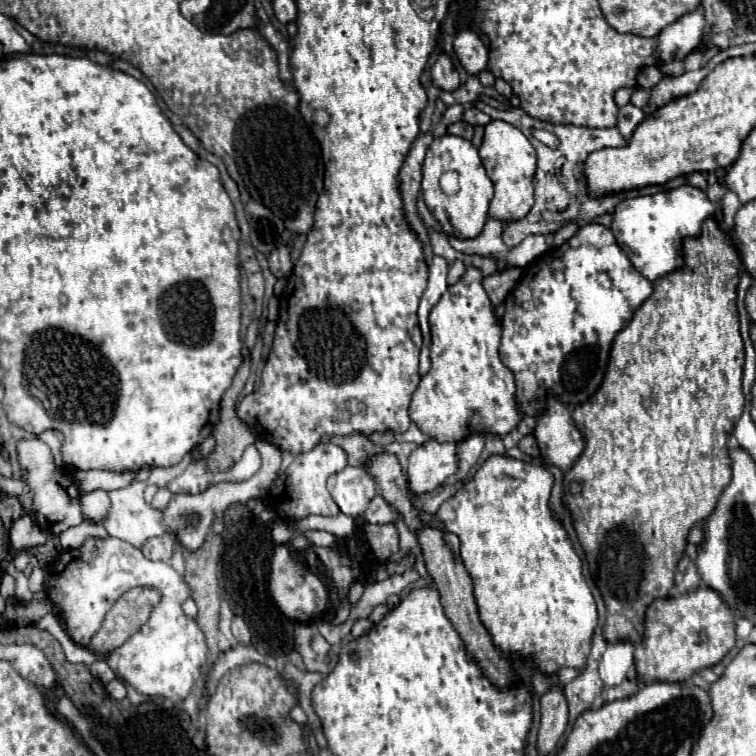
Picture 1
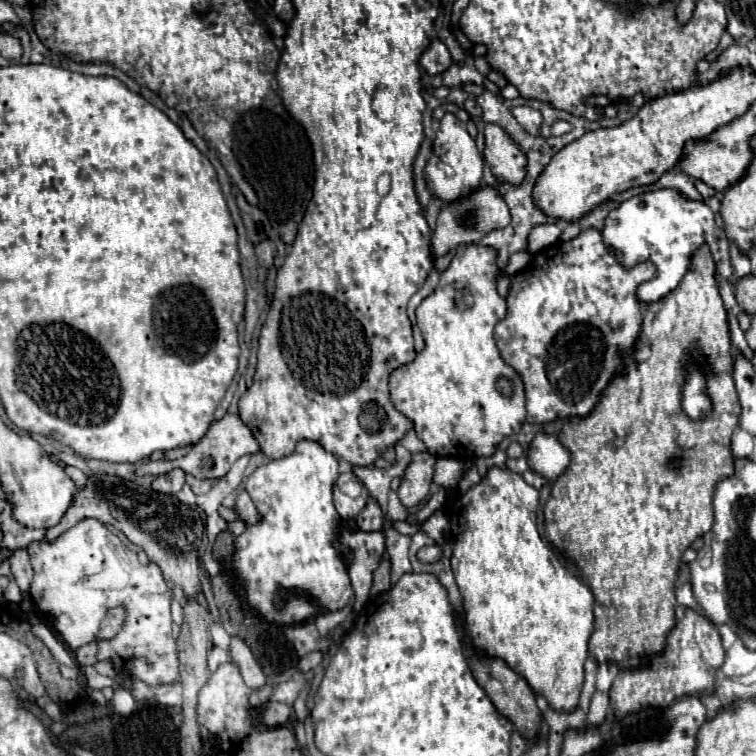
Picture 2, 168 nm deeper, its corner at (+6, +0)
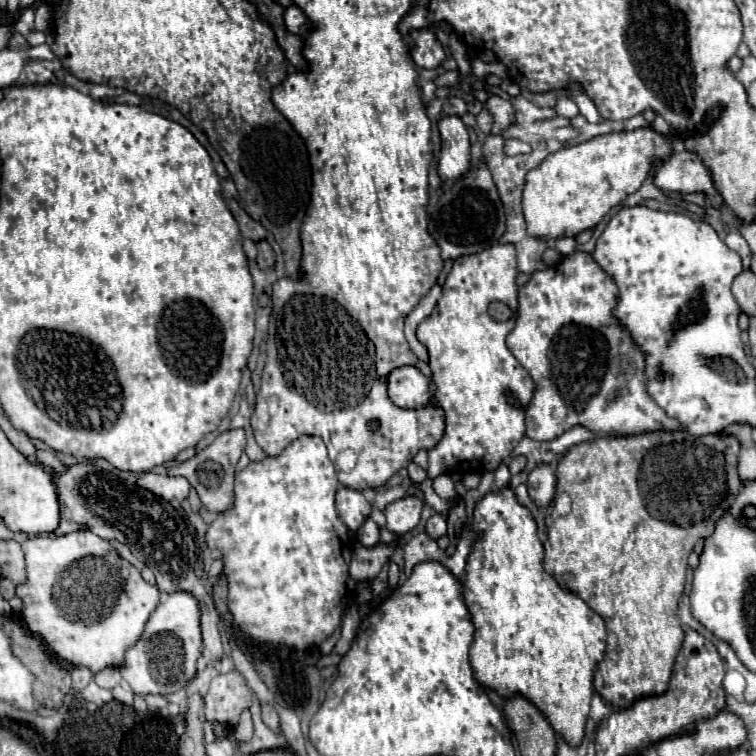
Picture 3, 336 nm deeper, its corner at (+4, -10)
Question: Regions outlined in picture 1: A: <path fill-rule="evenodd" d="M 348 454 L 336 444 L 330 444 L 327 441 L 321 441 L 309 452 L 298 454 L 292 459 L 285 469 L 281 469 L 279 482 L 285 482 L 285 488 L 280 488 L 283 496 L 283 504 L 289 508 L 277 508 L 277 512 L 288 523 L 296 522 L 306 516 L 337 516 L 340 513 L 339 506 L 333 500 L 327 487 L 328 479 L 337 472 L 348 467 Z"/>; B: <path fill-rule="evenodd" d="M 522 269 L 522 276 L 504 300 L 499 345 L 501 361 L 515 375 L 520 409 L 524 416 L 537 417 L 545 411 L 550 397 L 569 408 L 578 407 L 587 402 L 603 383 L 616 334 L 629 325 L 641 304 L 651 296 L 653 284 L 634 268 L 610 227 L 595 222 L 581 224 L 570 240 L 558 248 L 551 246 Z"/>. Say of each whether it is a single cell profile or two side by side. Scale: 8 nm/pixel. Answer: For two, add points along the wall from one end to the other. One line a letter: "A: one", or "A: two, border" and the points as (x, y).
A: one
B: one

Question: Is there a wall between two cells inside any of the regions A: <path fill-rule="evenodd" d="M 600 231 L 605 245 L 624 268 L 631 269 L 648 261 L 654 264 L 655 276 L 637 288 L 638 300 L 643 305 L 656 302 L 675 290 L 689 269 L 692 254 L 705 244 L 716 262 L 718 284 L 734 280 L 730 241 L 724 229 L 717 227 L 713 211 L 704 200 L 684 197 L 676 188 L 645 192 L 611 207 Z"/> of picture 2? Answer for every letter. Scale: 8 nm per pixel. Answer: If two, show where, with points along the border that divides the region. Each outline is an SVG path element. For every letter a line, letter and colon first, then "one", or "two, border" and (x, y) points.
A: one

